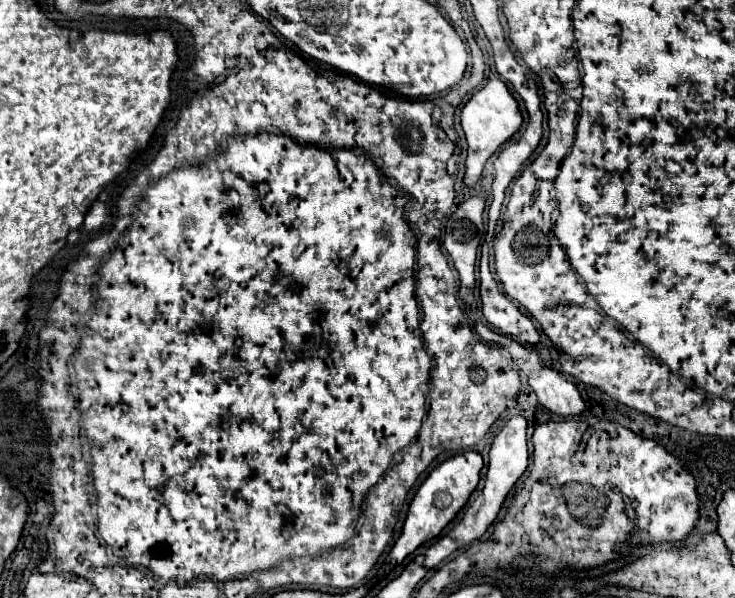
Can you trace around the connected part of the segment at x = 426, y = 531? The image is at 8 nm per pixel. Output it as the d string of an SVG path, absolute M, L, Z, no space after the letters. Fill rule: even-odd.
M465 451L461 455L455 455L447 461L443 461L439 467L435 467L429 477L423 481L423 485L417 489L409 511L407 519L403 525L403 531L399 539L395 541L393 549L389 551L389 563L391 565L401 565L407 555L411 555L419 545L435 539L443 527L457 515L457 511L467 503L469 495L479 483L479 471L483 467L483 459L477 451Z

